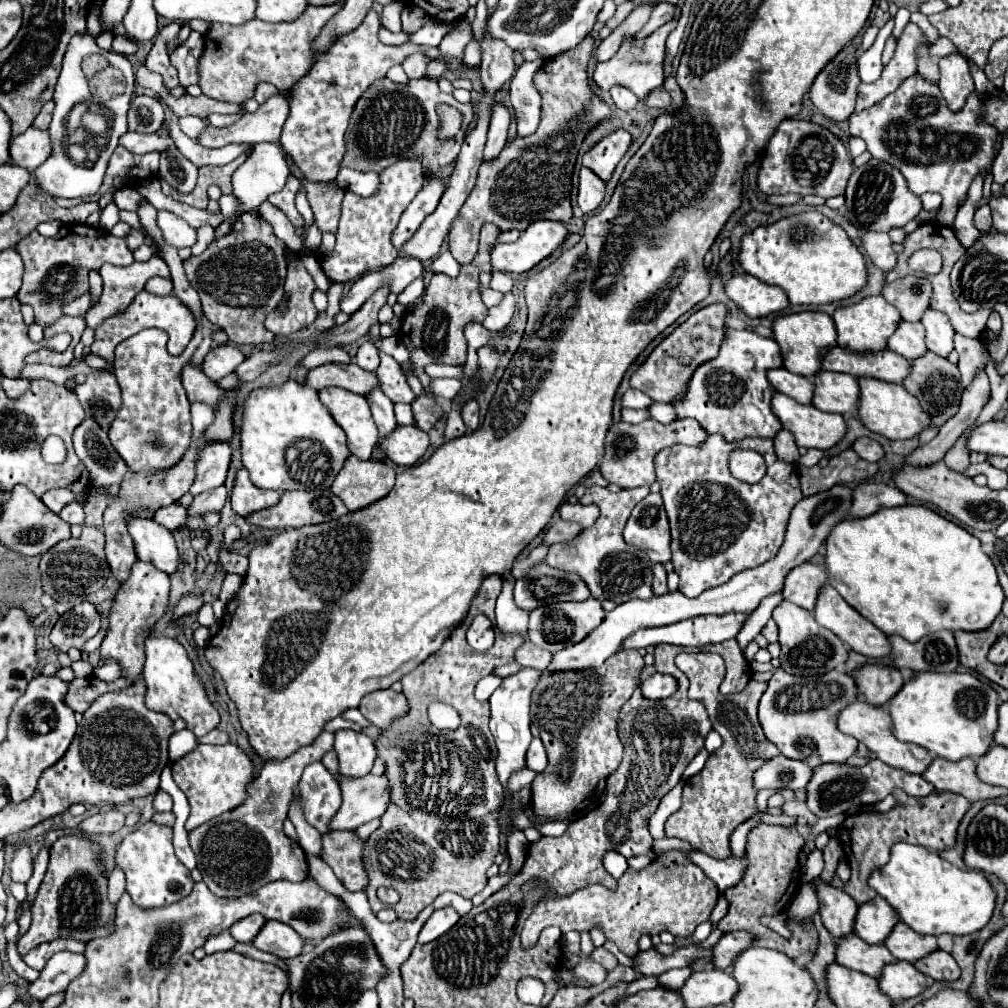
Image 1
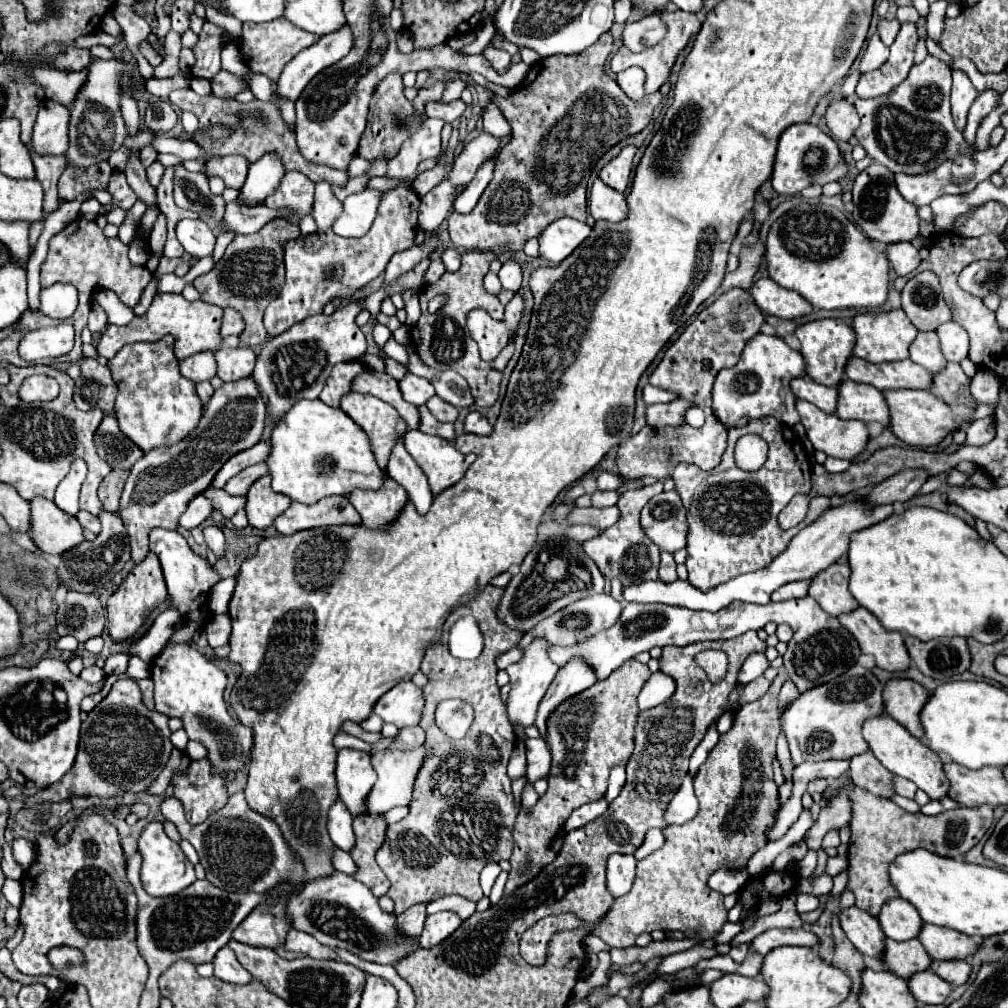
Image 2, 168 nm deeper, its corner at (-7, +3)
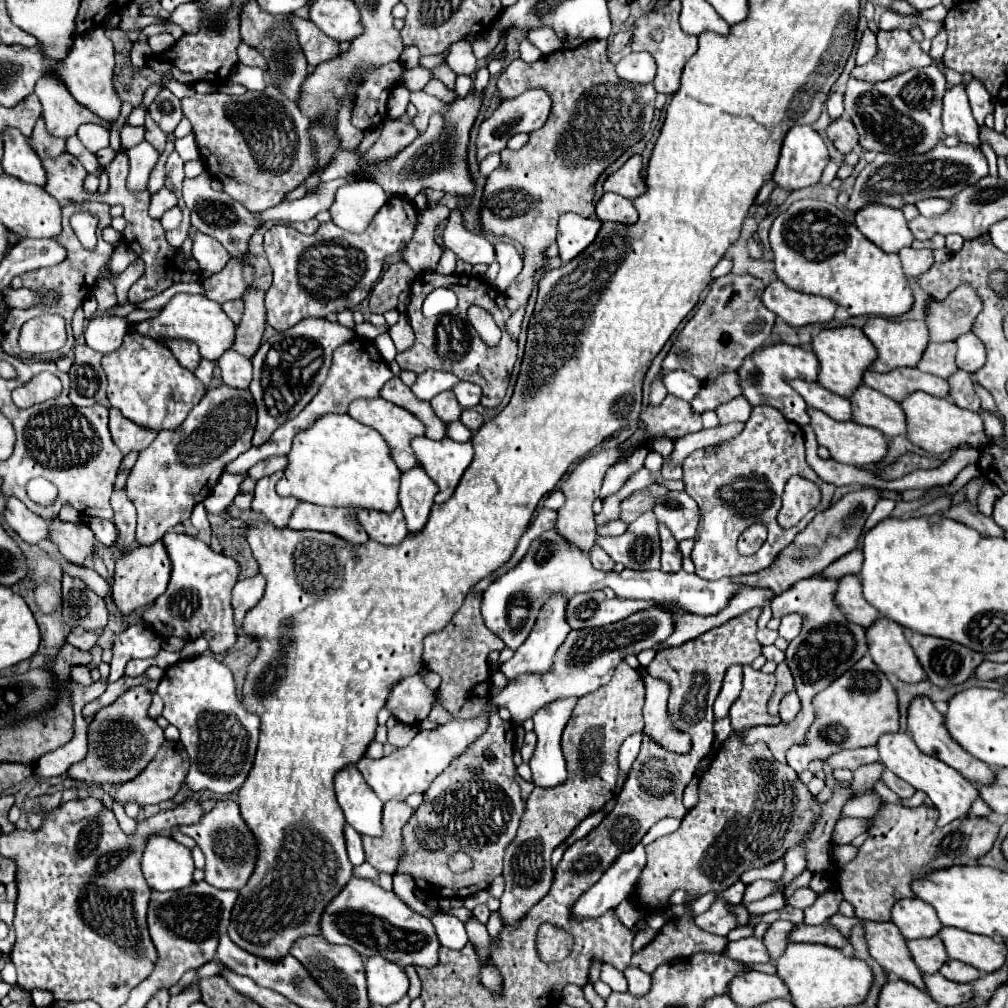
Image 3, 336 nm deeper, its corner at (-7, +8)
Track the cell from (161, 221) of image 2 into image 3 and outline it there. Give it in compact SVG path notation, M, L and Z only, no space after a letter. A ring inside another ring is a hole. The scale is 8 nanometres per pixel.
M160 188L156 194L152 194L152 202L150 202L150 216L152 218L160 218L166 210L174 208L178 204L178 198L176 194L170 190L170 188Z

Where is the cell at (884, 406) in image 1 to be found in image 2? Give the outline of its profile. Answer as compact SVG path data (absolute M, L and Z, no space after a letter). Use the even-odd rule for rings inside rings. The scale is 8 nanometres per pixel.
M894 389L890 393L884 393L884 399L888 403L890 409L890 431L902 439L908 445L916 445L916 447L930 447L930 445L938 445L952 429L962 427L964 423L970 423L974 419L980 417L988 417L992 413L992 405L978 405L978 409L974 411L974 415L966 421L958 415L952 413L952 407L946 405L942 399L934 397L928 391L912 391L912 389Z

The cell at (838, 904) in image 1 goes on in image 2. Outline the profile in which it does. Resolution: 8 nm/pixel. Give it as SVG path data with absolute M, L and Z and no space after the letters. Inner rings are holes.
M846 907L840 909L840 925L846 933L846 937L852 941L852 945L858 947L860 953L870 955L878 959L882 955L882 945L884 945L884 933L878 925L878 919L868 915L862 909L856 907Z

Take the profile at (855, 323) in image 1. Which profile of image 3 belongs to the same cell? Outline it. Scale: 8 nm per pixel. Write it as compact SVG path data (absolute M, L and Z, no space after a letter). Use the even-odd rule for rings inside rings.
M876 316L866 322L864 334L870 338L870 342L878 350L878 360L872 366L876 372L892 372L894 368L914 368L918 364L918 360L922 358L926 344L930 342L930 332L922 320L894 322L894 320L886 320L886 318Z

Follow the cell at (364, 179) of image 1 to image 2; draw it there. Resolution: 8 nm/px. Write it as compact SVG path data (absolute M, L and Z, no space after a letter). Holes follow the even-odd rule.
M356 155L356 157L352 159L350 167L348 167L348 175L350 175L350 177L362 177L362 175L368 173L368 169L370 169L370 163L368 163L366 159L360 159L360 157Z

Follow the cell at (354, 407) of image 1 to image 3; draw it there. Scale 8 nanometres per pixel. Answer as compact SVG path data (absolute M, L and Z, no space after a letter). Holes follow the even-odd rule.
M376 398L376 400L354 400L354 402L350 404L348 414L350 414L354 420L358 420L358 422L362 422L362 424L366 424L366 426L372 426L374 430L378 430L378 432L386 438L386 442L388 442L390 448L392 448L392 458L394 458L396 466L398 466L402 472L404 472L404 470L410 470L410 468L414 468L414 466L420 466L420 464L418 464L418 458L414 456L414 452L412 452L412 448L410 448L410 442L412 442L412 438L416 438L416 436L424 436L424 424L420 424L420 420L418 420L414 414L410 414L408 410L404 410L404 408L400 408L400 406L392 404L392 402L386 402L384 398Z

